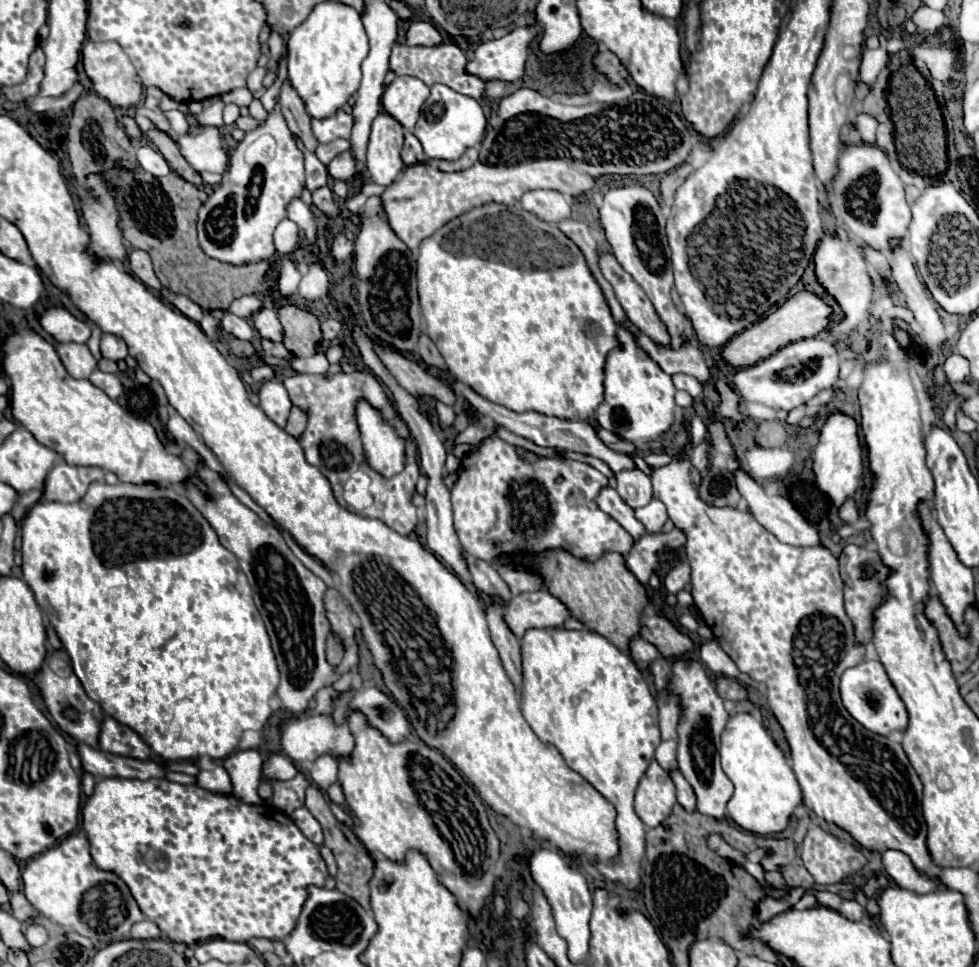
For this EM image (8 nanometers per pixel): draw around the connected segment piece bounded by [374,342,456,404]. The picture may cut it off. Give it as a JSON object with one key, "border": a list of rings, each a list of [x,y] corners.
{"border":[[[374,342],[374,352],[382,360],[382,364],[390,370],[390,374],[398,380],[398,384],[416,396],[432,396],[446,404],[454,404],[454,392],[444,386],[440,380],[430,376],[424,368],[420,368],[414,360],[394,352],[394,348],[386,348],[384,344]]]}

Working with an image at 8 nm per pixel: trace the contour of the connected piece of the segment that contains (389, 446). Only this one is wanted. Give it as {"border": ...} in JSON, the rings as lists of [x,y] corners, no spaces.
{"border":[[[358,400],[354,414],[366,464],[384,478],[402,472],[406,466],[406,440],[396,434],[396,428],[390,422],[382,420],[382,414],[370,402]]]}

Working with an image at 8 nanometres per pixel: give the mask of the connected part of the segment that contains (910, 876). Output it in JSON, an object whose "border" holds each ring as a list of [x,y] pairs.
{"border":[[[898,850],[882,852],[882,862],[884,862],[884,872],[888,874],[888,878],[892,878],[900,888],[906,888],[918,894],[928,894],[942,888],[938,880],[926,878],[922,872],[918,872],[914,864],[910,862],[910,858]]]}

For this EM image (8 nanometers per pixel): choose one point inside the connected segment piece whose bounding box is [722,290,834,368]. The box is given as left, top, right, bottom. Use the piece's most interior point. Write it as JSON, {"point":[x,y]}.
{"point":[805,315]}

